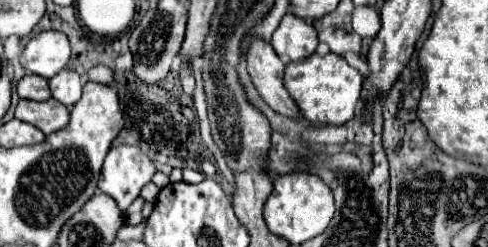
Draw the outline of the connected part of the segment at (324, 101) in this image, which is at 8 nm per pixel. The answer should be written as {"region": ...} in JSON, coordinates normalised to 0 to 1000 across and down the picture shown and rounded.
{"region":[[[641,215],[621,247],[600,247],[584,271],[580,344],[609,417],[621,482],[637,506],[707,506],[727,474],[736,425],[736,377],[744,352],[744,304],[723,279],[699,223],[670,215],[666,231]]]}

